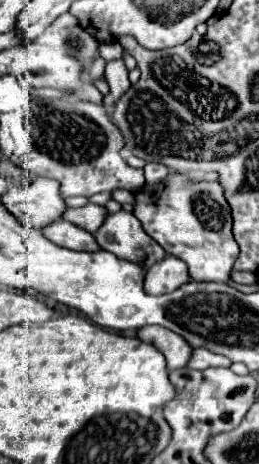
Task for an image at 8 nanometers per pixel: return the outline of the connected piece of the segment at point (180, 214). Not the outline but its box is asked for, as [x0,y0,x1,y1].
[134,173,240,281]

